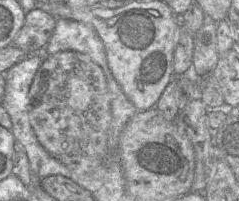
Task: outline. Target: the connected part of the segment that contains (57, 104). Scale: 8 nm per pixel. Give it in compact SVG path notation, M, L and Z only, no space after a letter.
M60 51L44 56L30 86L28 114L39 143L58 161L98 167L105 159L111 122L110 91L103 70L88 55Z

